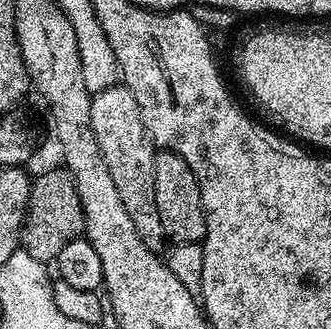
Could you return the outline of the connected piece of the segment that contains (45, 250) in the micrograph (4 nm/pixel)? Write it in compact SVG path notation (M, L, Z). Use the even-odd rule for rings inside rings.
M60 170L45 171L38 179L36 176L32 180L25 224L21 226L20 250L42 261L56 260L57 255L71 245L71 241L82 238L85 230L85 214L75 181L68 170Z

